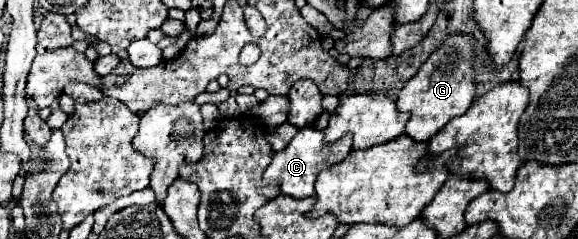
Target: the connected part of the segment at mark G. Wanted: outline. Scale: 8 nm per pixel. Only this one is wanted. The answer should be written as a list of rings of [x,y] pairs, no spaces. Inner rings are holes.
[[[451,35],[445,39],[445,45],[437,49],[419,73],[405,83],[405,87],[397,95],[397,109],[411,113],[407,121],[405,135],[413,137],[413,141],[429,141],[437,131],[441,131],[453,117],[463,115],[475,97],[475,73],[473,73],[473,45],[467,35]]]

